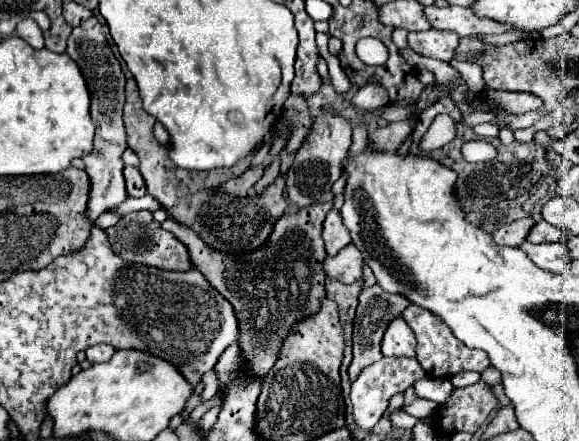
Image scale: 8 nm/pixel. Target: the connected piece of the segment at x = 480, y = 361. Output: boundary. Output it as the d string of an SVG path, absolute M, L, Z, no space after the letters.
M409 305L403 311L403 319L409 323L413 333L417 335L417 351L415 353L417 353L417 361L427 371L427 375L431 375L431 377L453 377L455 373L461 373L461 371L479 371L481 373L489 367L489 357L485 355L485 351L465 347L449 331L449 327L445 327L445 323L441 323L441 319L437 319L433 313L421 311L421 307Z

